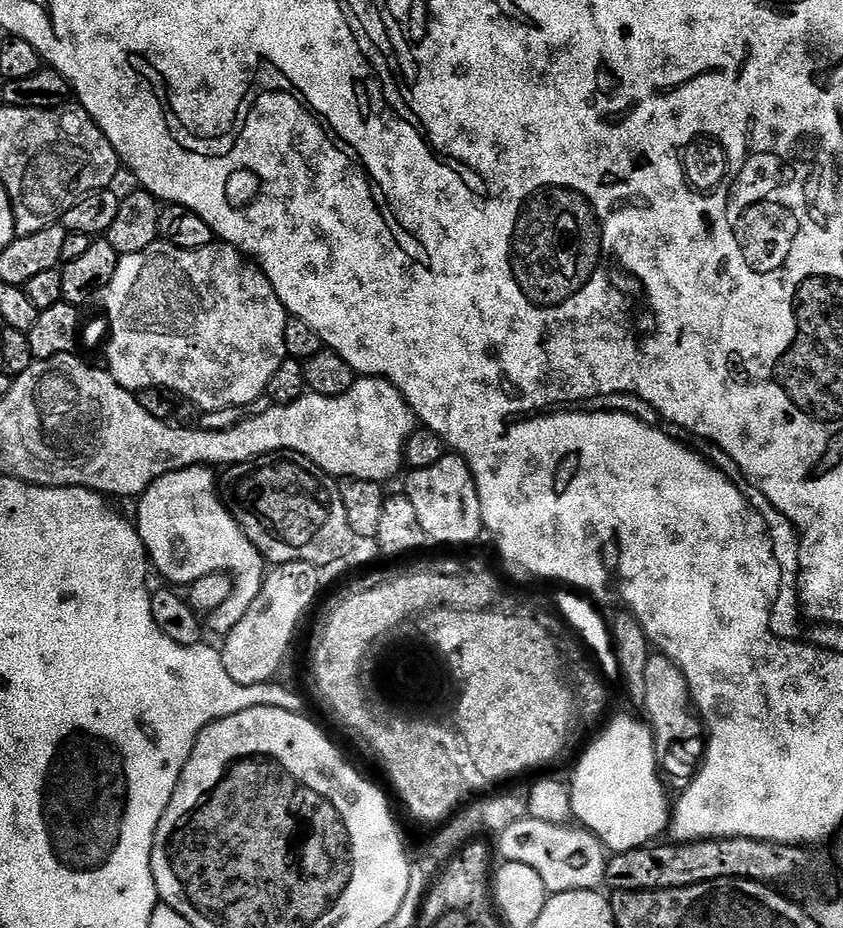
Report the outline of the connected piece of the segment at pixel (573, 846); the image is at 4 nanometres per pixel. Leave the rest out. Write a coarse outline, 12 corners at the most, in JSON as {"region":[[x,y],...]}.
{"region":[[525,818],[498,834],[500,860],[549,893],[596,890],[608,856],[587,828]]}

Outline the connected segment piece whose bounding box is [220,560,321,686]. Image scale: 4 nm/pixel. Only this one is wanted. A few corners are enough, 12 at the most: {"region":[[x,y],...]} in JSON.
{"region":[[310,562],[275,565],[220,648],[226,674],[267,684],[320,592]]}

